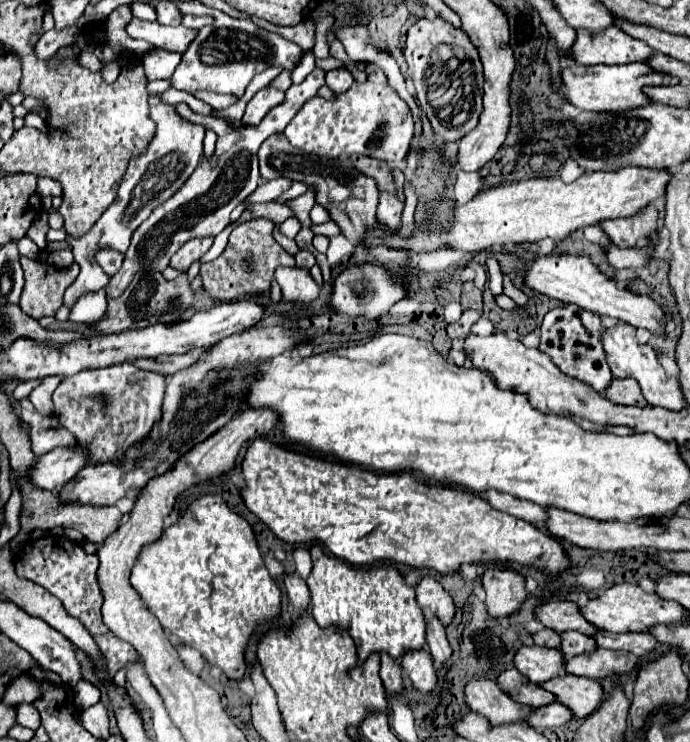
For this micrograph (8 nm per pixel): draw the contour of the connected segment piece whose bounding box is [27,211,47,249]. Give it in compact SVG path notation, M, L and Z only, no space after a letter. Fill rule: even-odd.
M47 211L39 213L39 217L33 221L33 225L27 231L27 235L37 243L39 249L45 249L45 245L47 245L47 241L43 239L43 225L47 225Z

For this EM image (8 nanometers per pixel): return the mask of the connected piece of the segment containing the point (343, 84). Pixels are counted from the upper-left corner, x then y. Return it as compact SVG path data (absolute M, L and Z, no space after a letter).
M347 69L329 71L329 75L327 75L327 87L333 93L345 93L351 85L353 85L353 77L351 77L351 73Z

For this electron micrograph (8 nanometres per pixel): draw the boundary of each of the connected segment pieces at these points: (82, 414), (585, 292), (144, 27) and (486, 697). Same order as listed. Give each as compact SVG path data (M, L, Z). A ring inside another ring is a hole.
M131 363L81 371L63 379L55 389L55 417L65 429L73 431L81 449L85 451L87 465L105 461L121 463L125 451L147 441L151 429L159 423L163 393L165 377L137 369ZM95 397L103 397L103 403L97 403Z
M547 255L529 265L525 271L525 283L533 287L535 291L559 299L563 303L575 303L587 311L593 311L601 317L617 317L623 323L629 323L633 327L643 327L651 333L661 333L661 325L667 321L661 307L649 299L647 295L635 295L627 289L619 289L615 281L607 279L599 269L587 259L577 255Z
M133 19L127 25L127 33L133 39L143 39L159 49L165 51L177 51L177 53L185 53L185 49L191 45L193 37L197 37L197 29L187 29L183 25L179 27L167 27L161 25L157 21L149 23L149 21L141 21L141 19Z
M489 679L471 681L465 687L467 705L481 713L491 721L491 725L509 725L509 723L525 723L527 717L533 713L533 707L519 705L503 689Z

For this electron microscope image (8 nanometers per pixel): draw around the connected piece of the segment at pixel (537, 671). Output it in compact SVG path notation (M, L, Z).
M521 647L515 655L515 667L525 673L533 683L545 683L553 677L565 675L565 657L559 649L547 647Z

